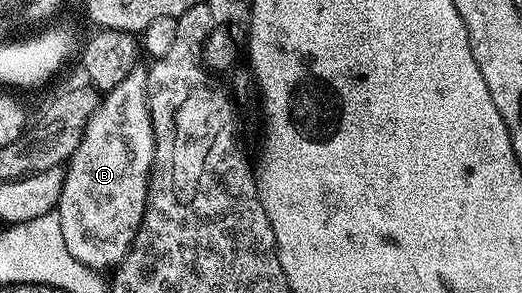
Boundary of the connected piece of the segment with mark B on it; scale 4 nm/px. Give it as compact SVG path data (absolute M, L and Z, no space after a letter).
M137 65L111 91L102 96L99 107L93 113L81 145L67 160L61 185L61 197L57 214L61 221L61 237L65 237L65 249L74 259L100 273L110 272L131 251L131 242L143 224L143 215L147 211L147 197L151 190L151 166L155 160L155 138L153 121L147 104L148 68Z

